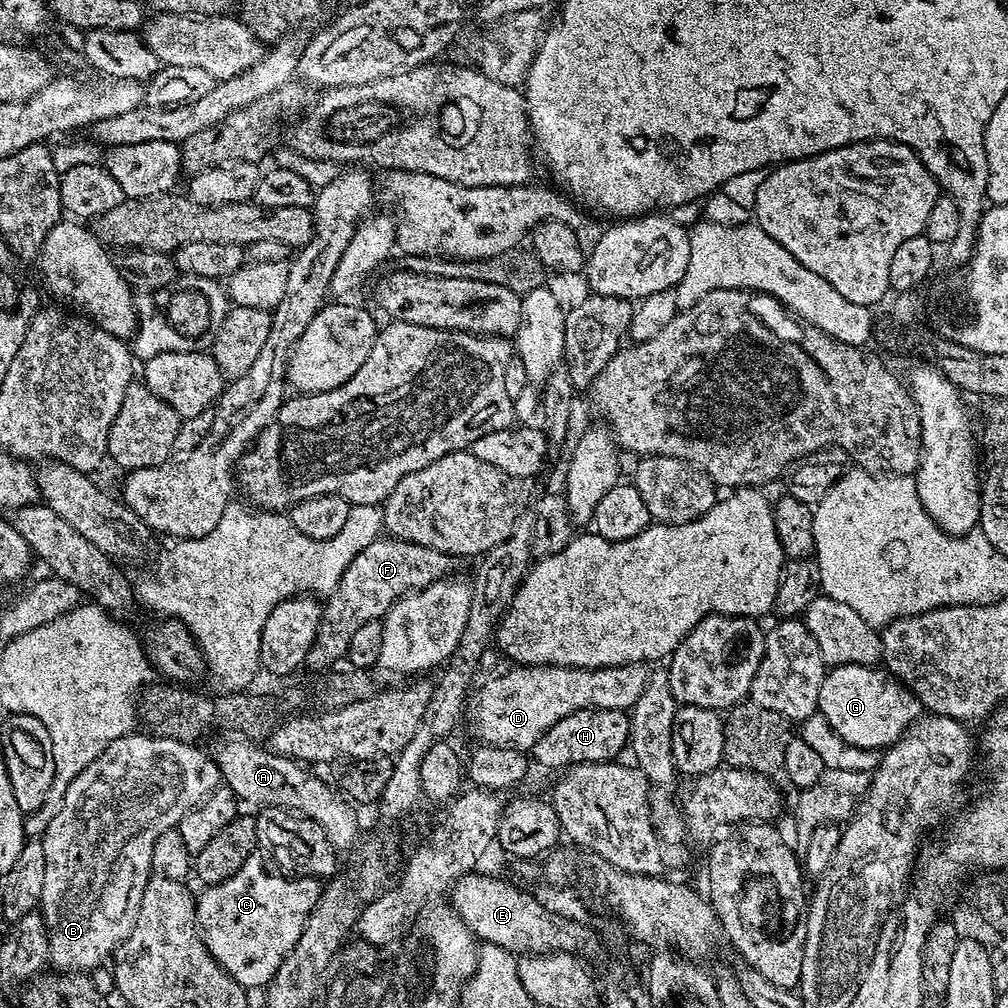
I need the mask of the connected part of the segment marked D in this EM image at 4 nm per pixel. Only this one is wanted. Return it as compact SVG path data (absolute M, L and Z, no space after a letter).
M529 664L527 666L512 666L509 672L504 672L501 676L496 676L480 693L476 696L476 701L471 701L470 712L472 708L472 728L476 731L476 736L488 746L497 748L518 748L521 750L530 750L534 746L534 742L538 742L538 738L550 730L550 726L554 726L554 722L558 722L563 716L574 714L583 708L609 708L610 710L618 710L619 708L631 710L638 702L638 698L642 694L642 690L648 685L650 675L649 669L644 664L623 664L622 666L610 666L609 668L563 668L562 666L554 666L553 664Z

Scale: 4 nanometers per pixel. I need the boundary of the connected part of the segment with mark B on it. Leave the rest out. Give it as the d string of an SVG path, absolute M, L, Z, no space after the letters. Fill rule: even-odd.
M129 734L127 736L117 736L70 786L64 795L62 806L58 814L48 823L48 828L44 831L42 843L46 854L46 879L42 885L42 898L38 911L44 917L44 925L48 928L48 960L53 964L55 971L60 974L71 974L73 972L91 973L91 968L96 968L104 959L106 961L113 955L116 948L128 937L131 928L134 926L135 916L138 914L139 903L142 902L143 891L146 890L148 881L153 875L152 855L154 854L154 842L158 842L161 834L166 834L166 830L177 827L180 820L190 810L194 810L204 799L214 791L221 783L220 768L215 759L208 756L195 743L176 741L172 737L158 737L149 734Z

